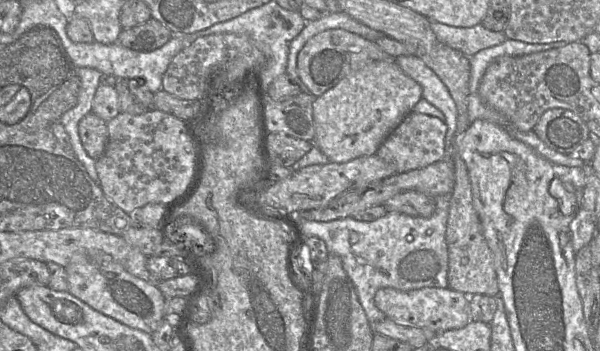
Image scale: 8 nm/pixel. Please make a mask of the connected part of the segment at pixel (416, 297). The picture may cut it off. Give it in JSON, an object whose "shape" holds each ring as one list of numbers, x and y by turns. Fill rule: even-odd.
{"shape":[[424,287,408,291,380,288,375,293,374,303,386,317,395,322,426,328,436,333,463,328,472,321,469,296,449,287]]}

